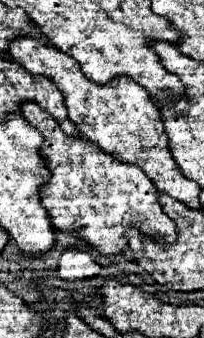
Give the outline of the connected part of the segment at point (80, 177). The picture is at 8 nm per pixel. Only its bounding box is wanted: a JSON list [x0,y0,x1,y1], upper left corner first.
[20,101,176,255]

